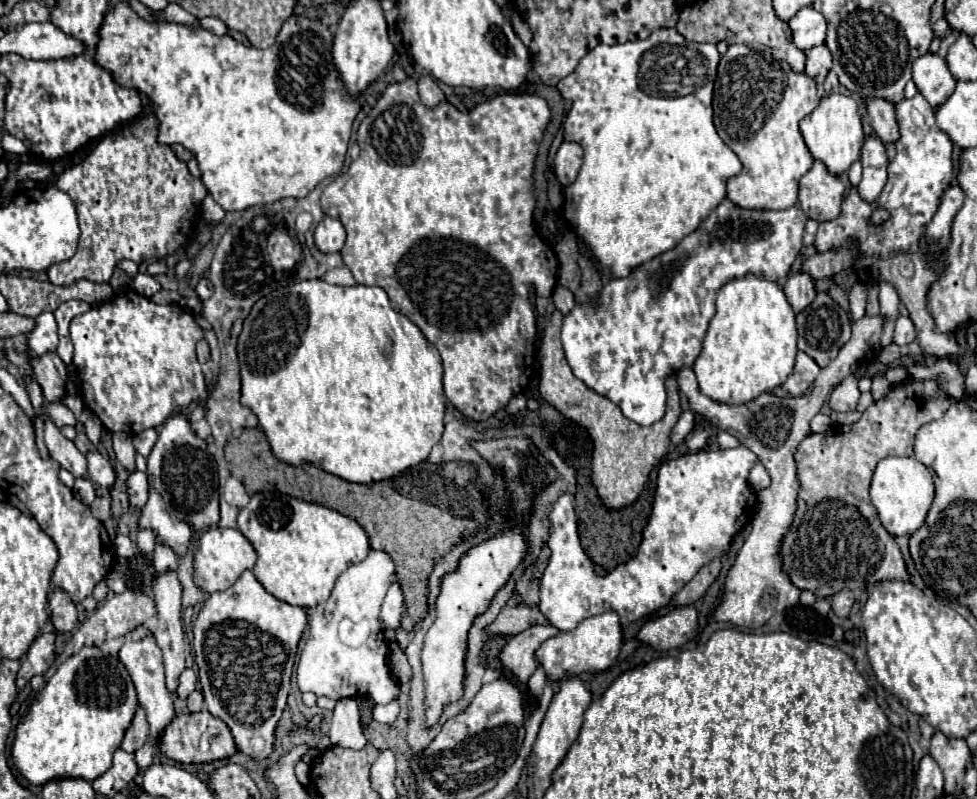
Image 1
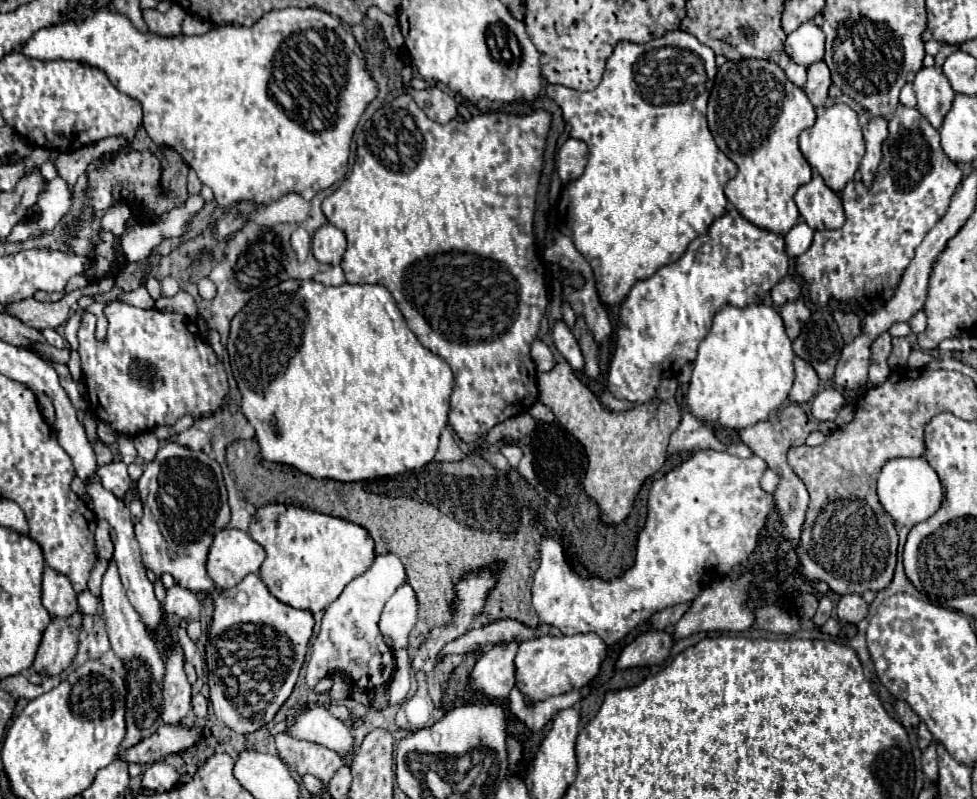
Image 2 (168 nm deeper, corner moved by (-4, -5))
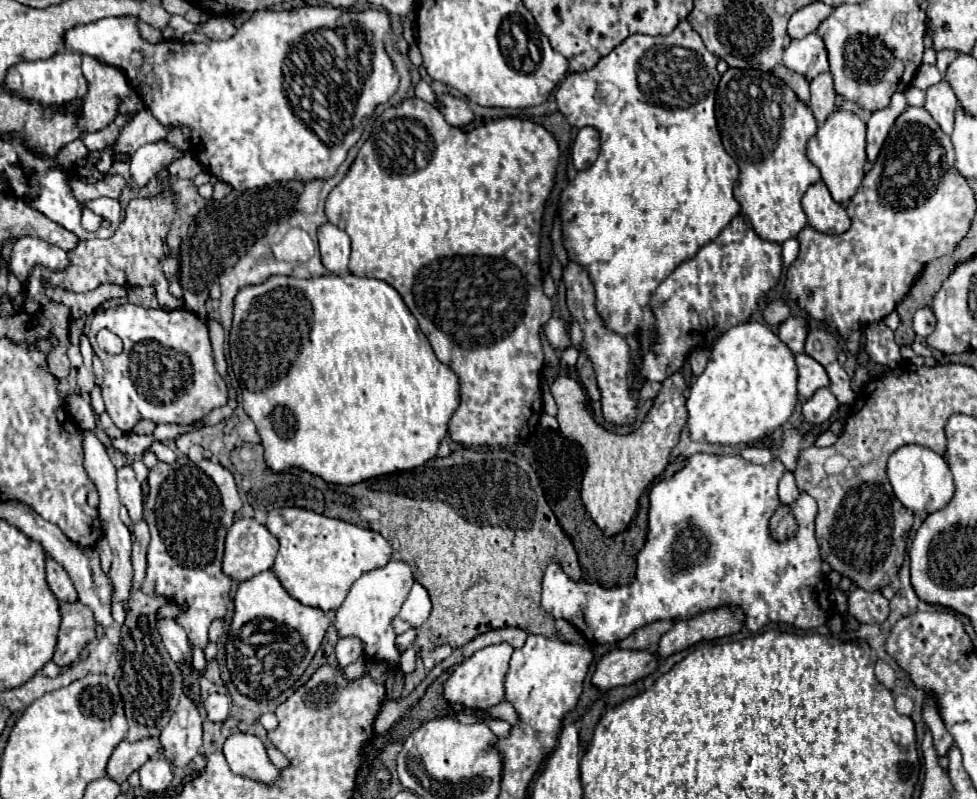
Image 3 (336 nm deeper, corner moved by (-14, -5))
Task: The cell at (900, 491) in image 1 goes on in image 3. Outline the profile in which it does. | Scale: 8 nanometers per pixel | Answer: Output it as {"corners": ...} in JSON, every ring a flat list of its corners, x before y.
{"corners":[[904,445,896,449,888,459,888,479,900,503,910,511,924,509,926,513,934,513,946,507,954,495,954,479,948,463,942,455,922,445]]}

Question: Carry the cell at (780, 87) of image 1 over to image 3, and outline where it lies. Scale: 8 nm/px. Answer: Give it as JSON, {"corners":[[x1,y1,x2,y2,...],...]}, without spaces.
{"corners":[[728,69,718,85,716,123,726,153,738,163,740,175,734,187,734,199,750,219,754,231,772,243,784,243,796,237,808,223,800,205,802,195,812,183,820,181,820,171,806,157,806,143,816,133,816,119,808,105,802,105,794,91,776,75,756,69]]}

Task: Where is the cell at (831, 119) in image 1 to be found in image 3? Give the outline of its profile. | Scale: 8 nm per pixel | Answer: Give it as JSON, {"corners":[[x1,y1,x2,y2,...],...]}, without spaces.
{"corners":[[834,111,824,125,818,127,818,133,808,141,808,159,820,169,822,181,826,183,830,195,838,203,848,203,864,177,866,163,866,125,856,113]]}

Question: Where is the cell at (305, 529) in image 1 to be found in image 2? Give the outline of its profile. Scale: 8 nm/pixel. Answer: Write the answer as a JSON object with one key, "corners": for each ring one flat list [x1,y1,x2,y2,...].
{"corners":[[294,505,260,507,250,521,248,533,266,551,260,577,268,591,278,601,312,613,326,609,374,559,374,541,364,527]]}

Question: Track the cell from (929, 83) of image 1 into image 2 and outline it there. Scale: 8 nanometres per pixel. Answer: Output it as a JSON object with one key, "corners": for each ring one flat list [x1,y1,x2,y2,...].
{"corners":[[922,67,914,79,914,91,918,99,918,111,932,123,932,127,940,129,956,95,942,69]]}

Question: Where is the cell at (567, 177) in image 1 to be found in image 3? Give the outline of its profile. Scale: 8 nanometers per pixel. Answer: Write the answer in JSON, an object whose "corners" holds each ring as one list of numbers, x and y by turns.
{"corners":[[582,127,572,145,572,161,578,171,588,169,600,153,600,133,594,127]]}

